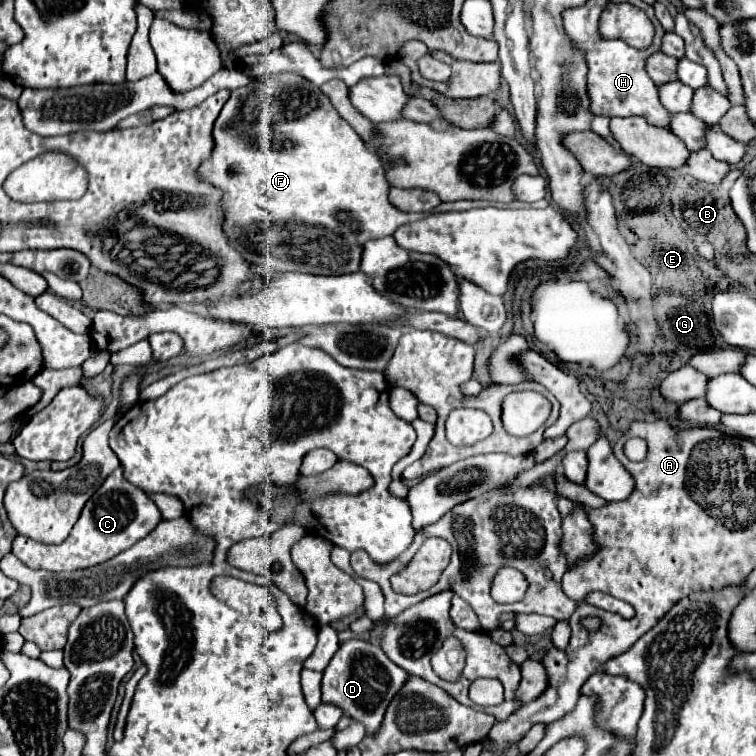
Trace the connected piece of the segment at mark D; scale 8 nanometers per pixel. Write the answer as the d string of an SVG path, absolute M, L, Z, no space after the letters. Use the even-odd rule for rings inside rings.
M350 639L340 645L324 671L322 701L340 707L344 715L362 723L366 727L366 735L370 737L370 733L376 733L382 725L386 707L390 705L396 691L404 685L406 677L408 675L398 665L394 665L380 647L362 639Z

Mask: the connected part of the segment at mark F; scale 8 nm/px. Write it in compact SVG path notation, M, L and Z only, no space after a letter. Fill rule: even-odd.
M280 73L274 79L266 77L266 93L264 79L254 79L242 89L232 89L222 115L216 119L214 141L214 153L202 163L200 175L226 191L224 231L240 255L252 265L252 255L258 253L278 273L356 273L366 241L388 237L402 223L422 219L418 213L402 213L388 201L390 183L386 181L382 159L340 117L328 95L296 73ZM294 223L306 225L310 235L296 235L296 227L290 227Z

